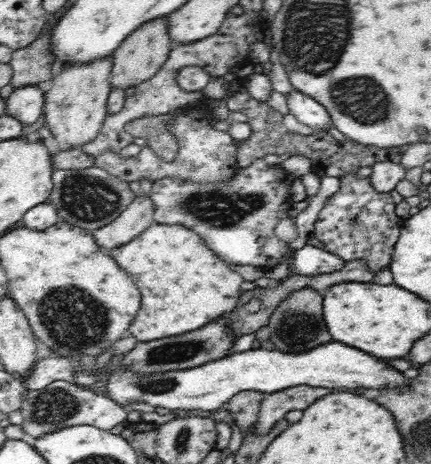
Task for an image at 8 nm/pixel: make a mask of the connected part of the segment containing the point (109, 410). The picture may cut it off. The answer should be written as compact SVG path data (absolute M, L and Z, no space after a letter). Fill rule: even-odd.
M55 380L45 388L29 390L20 411L23 415L21 429L30 440L39 440L51 432L83 424L110 431L118 424L123 424L128 414L126 408L118 406L101 393L79 387L65 380Z

